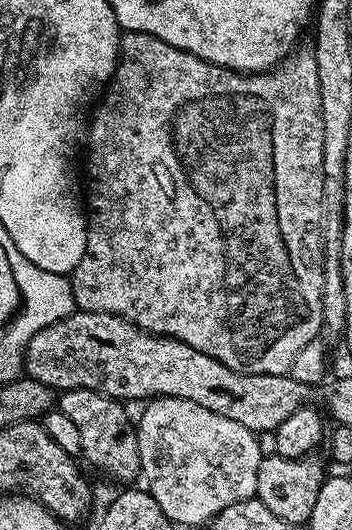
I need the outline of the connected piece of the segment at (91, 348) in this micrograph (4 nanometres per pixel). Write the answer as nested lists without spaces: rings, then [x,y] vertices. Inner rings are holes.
[[[73,310],[71,315],[62,321],[42,329],[24,349],[23,370],[27,378],[36,379],[42,385],[55,388],[57,392],[74,389],[90,389],[94,393],[102,393],[111,399],[129,401],[128,399],[144,399],[151,401],[157,397],[169,395],[186,401],[194,401],[194,405],[202,405],[202,409],[210,409],[210,413],[218,413],[222,417],[230,417],[230,421],[238,421],[238,425],[246,425],[246,429],[257,433],[274,433],[290,413],[300,407],[309,406],[309,384],[286,375],[247,375],[241,371],[222,365],[214,357],[194,349],[177,339],[166,335],[151,335],[143,331],[136,323],[123,319],[121,315],[105,311]]]

